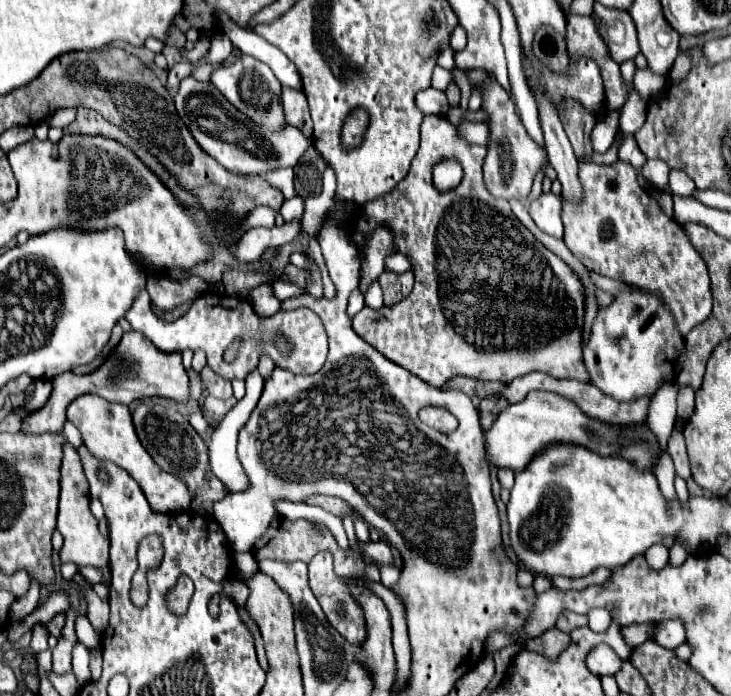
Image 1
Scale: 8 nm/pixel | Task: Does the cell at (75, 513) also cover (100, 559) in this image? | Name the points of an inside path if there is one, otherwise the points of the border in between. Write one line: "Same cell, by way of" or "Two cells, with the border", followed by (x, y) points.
Same cell, by way of (86, 538)

